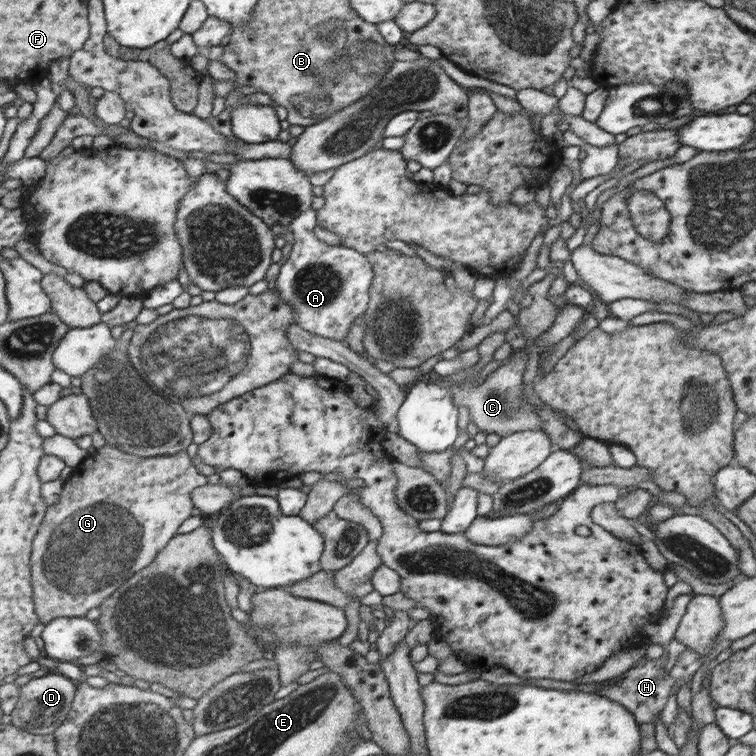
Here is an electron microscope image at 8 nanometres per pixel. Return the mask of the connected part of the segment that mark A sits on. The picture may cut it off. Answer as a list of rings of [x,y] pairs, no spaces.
[[[307,210],[290,224],[294,241],[288,258],[281,264],[275,289],[297,312],[298,326],[311,334],[341,341],[353,320],[367,310],[372,288],[373,268],[368,258],[353,247],[333,245],[317,238],[313,227],[318,224],[318,210]]]

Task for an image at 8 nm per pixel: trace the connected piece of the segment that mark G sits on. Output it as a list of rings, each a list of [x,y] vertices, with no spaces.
[[[109,444],[103,445],[87,456],[83,463],[73,471],[67,478],[61,500],[48,507],[48,512],[44,518],[44,524],[41,525],[40,532],[37,533],[36,541],[32,551],[32,583],[34,584],[33,599],[36,604],[36,614],[40,616],[40,623],[50,624],[57,618],[84,617],[92,608],[101,606],[101,602],[109,601],[109,597],[115,596],[125,582],[129,584],[133,576],[137,576],[141,570],[147,569],[156,560],[161,550],[164,550],[175,538],[179,526],[193,516],[194,502],[192,500],[193,490],[197,487],[207,485],[207,475],[201,474],[195,466],[193,460],[189,458],[186,450],[177,452],[173,455],[161,455],[151,458],[143,458],[135,454],[127,454],[119,448]]]

